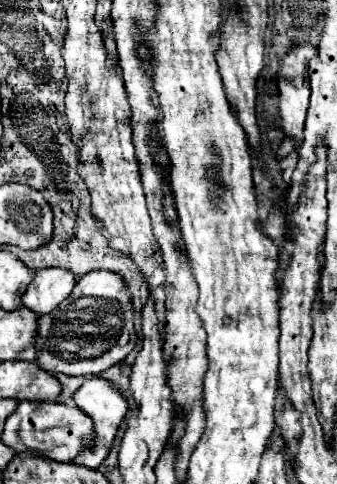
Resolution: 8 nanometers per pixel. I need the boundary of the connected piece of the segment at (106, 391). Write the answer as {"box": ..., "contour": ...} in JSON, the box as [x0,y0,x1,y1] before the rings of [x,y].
{"box":[74,376,128,468],"contour":[[[96,376],[96,378],[86,380],[76,390],[74,402],[76,402],[76,406],[80,406],[94,420],[94,426],[96,426],[94,442],[82,450],[82,454],[76,458],[76,464],[88,466],[88,468],[98,468],[106,460],[106,456],[110,452],[110,446],[112,446],[112,442],[116,438],[116,432],[118,432],[118,428],[120,428],[120,424],[122,424],[122,420],[124,420],[124,416],[128,412],[128,400],[122,396],[122,392],[120,392],[120,388],[116,384],[112,384],[106,378]]]}

